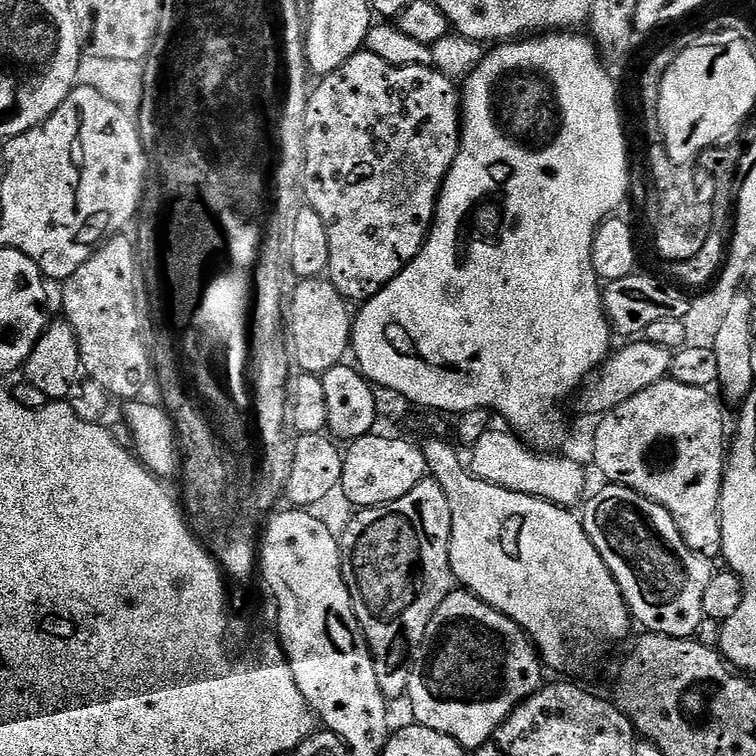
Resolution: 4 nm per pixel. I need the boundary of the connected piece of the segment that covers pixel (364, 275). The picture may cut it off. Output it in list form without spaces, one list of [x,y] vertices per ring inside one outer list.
[[[366,50],[355,52],[344,65],[323,77],[317,84],[320,85],[311,89],[306,106],[306,178],[303,180],[303,195],[310,207],[324,219],[326,234],[330,238],[327,275],[332,285],[343,294],[345,300],[363,302],[377,296],[424,249],[428,234],[432,230],[432,221],[436,218],[436,202],[440,199],[440,188],[456,161],[456,155],[460,153],[462,92],[453,77],[442,74],[437,68],[394,66],[390,62],[382,62],[378,54],[370,54]]]

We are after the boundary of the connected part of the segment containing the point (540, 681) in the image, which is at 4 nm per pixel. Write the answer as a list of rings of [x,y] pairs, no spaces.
[[[453,590],[430,618],[406,700],[412,703],[415,723],[454,738],[465,750],[475,750],[492,738],[523,700],[529,700],[541,688],[546,680],[544,672],[535,644],[511,618],[479,600],[473,592]]]

